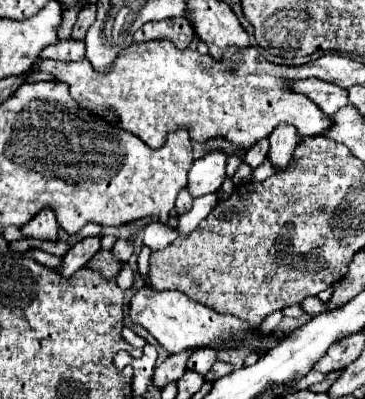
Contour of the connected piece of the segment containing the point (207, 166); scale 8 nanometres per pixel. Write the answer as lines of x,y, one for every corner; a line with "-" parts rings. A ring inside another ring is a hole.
210,151
192,163
188,171
188,191
190,195
202,197
216,193
226,179
226,155
222,151

